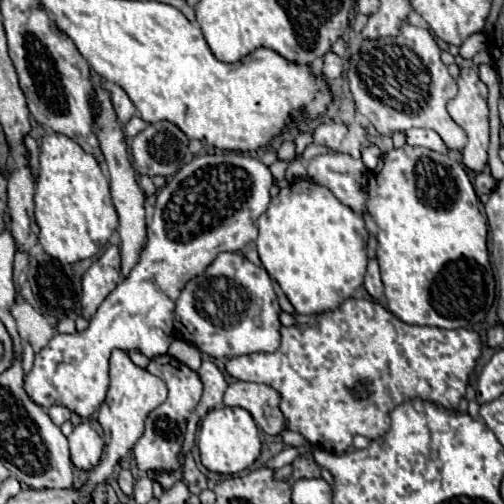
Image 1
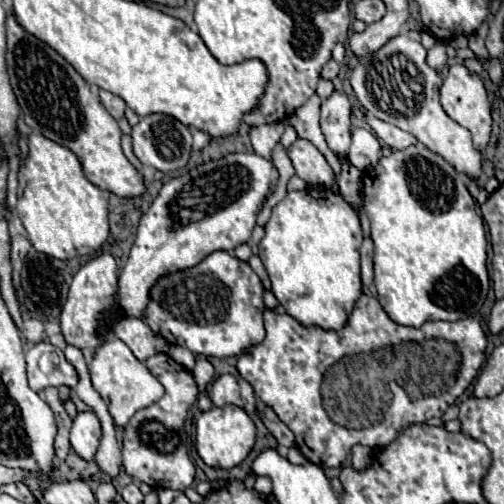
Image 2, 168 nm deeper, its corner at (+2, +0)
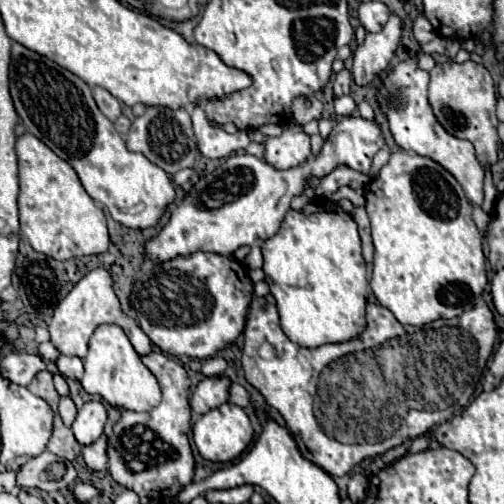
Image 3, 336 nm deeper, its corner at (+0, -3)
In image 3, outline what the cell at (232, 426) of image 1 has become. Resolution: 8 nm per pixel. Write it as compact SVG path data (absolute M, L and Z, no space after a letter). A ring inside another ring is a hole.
M224 403L220 407L204 413L194 423L192 431L194 431L194 443L200 451L200 455L212 463L228 463L228 461L238 459L254 439L254 429L250 425L246 411L240 409L238 405L232 405L232 403Z

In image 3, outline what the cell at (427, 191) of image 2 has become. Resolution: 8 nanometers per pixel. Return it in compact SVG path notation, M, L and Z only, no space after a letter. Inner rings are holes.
M396 151L380 169L378 177L368 183L366 211L376 247L370 287L378 303L386 307L402 325L426 325L436 319L452 319L476 305L488 285L482 233L472 219L472 205L454 175L432 159Z

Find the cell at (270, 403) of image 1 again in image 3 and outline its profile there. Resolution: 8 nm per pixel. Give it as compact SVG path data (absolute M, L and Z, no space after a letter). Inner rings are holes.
M226 375L202 379L190 397L192 411L202 415L214 407L220 407L222 403L228 403L230 387L232 387L232 381Z

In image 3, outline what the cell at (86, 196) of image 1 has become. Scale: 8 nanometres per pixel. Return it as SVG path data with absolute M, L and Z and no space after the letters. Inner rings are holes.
M30 133L18 137L16 155L20 177L20 231L30 241L30 245L38 253L58 261L108 251L110 235L106 227L106 215L86 193L72 165L60 159L50 147Z

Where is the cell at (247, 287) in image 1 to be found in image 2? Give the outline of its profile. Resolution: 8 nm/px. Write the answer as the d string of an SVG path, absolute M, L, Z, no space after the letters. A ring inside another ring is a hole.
M212 252L188 270L164 274L150 288L144 320L168 344L188 348L192 354L228 358L264 340L264 286L248 262L228 252Z

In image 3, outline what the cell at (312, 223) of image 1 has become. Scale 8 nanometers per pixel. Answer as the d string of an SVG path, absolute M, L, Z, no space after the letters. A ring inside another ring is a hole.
M332 203L330 211L324 211L314 205L308 205L302 211L288 209L278 233L262 243L262 255L264 255L264 265L268 263L266 283L270 285L270 293L276 299L280 325L294 343L312 349L324 343L350 341L364 331L366 327L364 309L366 309L366 297L370 293L366 281L366 263L360 253L360 235L356 223L352 215L346 213L340 205ZM294 255L312 255L312 257L294 257ZM296 259L304 263L296 265L294 263Z

